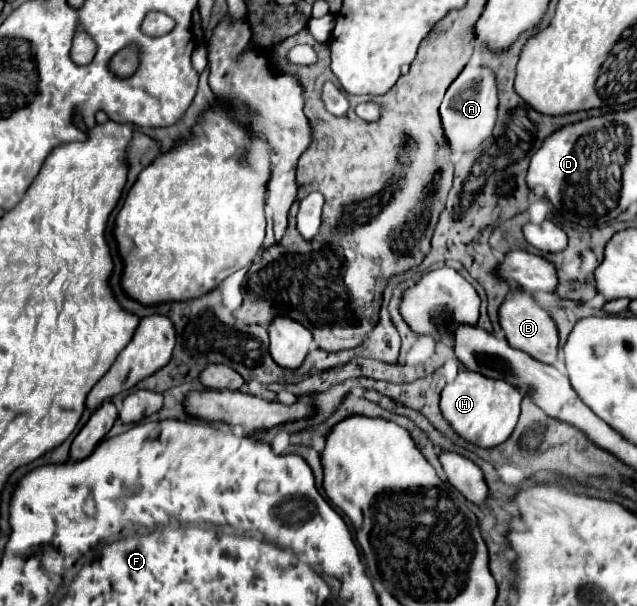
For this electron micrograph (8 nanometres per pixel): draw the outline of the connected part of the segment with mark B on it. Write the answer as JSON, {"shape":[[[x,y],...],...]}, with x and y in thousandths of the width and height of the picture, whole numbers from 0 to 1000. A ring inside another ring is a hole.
{"shape":[[[807,477],[782,507],[782,526],[785,536],[794,550],[797,566],[807,576],[819,576],[829,586],[835,586],[838,592],[851,596],[851,599],[870,599],[873,586],[876,586],[876,546],[870,530],[863,526],[863,520],[835,493],[835,487],[829,487],[819,477]]]}

